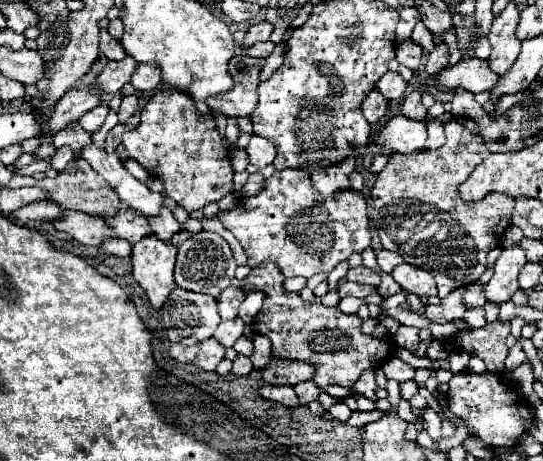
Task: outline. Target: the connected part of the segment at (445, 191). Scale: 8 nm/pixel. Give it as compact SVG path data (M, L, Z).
M450 121L446 127L446 145L436 151L416 151L410 155L392 153L388 165L376 175L372 185L372 211L370 227L378 235L384 249L396 251L404 261L426 269L438 283L438 297L446 297L452 289L474 283L486 271L486 255L500 245L504 229L510 225L512 199L504 193L490 193L482 201L464 201L458 193L460 183L468 179L468 169L474 169L490 151L484 147L484 139L472 131Z

